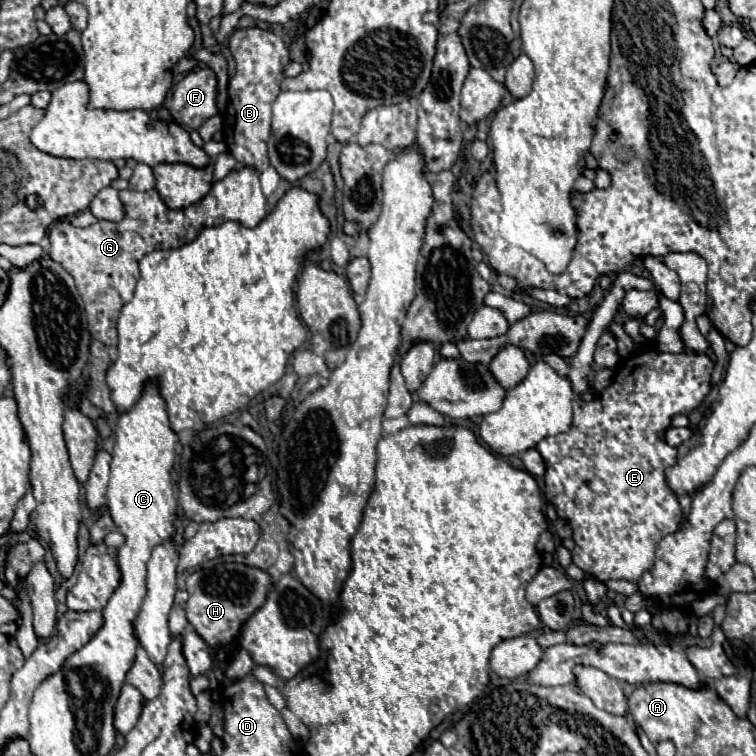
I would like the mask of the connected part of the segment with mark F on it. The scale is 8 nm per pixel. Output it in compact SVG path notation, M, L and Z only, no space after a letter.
M211 68L185 74L173 88L171 116L177 124L197 130L207 118L217 114L217 76Z

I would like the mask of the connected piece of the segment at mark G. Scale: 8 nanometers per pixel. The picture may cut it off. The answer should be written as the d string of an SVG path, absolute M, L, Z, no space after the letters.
M253 166L235 168L223 180L213 182L205 198L181 210L167 208L157 190L121 190L119 200L125 208L125 218L119 222L97 220L87 228L75 228L67 220L59 220L49 228L49 256L75 278L79 296L85 304L89 332L107 346L117 346L115 324L121 308L135 292L135 262L153 250L171 250L191 242L205 226L217 226L225 220L233 220L251 228L267 216L265 196Z

